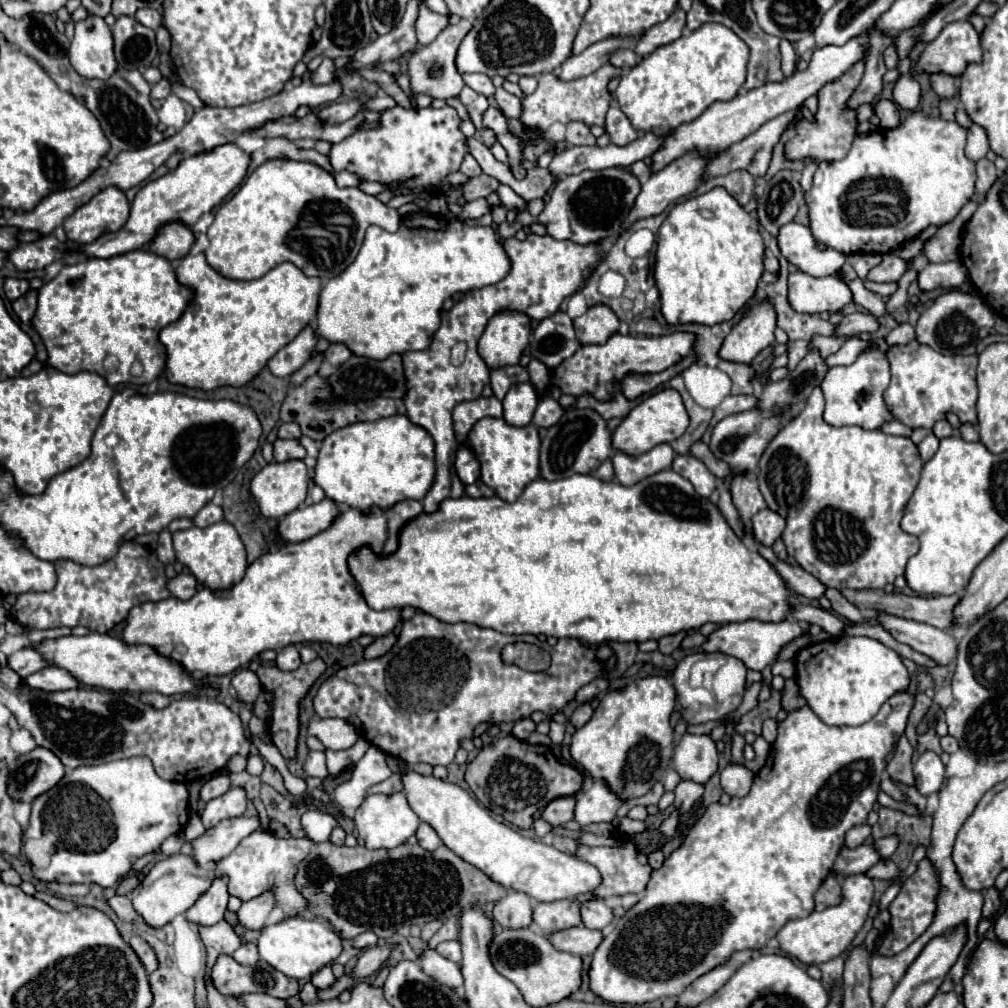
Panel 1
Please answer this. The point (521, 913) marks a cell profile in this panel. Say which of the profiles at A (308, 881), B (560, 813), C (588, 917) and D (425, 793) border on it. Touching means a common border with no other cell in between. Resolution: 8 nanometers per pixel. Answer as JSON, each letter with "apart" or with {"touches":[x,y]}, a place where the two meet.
{"A":{"touches":[502,897]},"B":"apart","C":"apart","D":{"touches":[522,891]}}

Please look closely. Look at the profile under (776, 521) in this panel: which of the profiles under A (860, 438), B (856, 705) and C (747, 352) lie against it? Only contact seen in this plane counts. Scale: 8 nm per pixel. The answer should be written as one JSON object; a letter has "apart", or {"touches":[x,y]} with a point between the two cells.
{"A":{"touches":[778,515]},"B":"apart","C":"apart"}

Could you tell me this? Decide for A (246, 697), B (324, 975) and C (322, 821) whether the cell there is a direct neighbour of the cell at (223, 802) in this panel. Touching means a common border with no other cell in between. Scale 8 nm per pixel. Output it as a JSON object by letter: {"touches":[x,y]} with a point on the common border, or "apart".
{"A":"apart","B":"apart","C":"apart"}

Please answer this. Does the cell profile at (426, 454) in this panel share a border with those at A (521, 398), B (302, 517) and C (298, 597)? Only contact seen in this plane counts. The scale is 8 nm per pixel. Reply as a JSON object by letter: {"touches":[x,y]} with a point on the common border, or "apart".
{"A":"apart","B":{"touches":[334,501]},"C":{"touches":[382,507]}}

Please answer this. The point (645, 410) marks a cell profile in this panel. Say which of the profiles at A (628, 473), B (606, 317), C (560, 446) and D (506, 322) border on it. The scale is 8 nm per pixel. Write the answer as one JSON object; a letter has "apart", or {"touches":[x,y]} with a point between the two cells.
{"A":{"touches":[641,453]},"B":"apart","C":{"touches":[610,441]},"D":"apart"}

